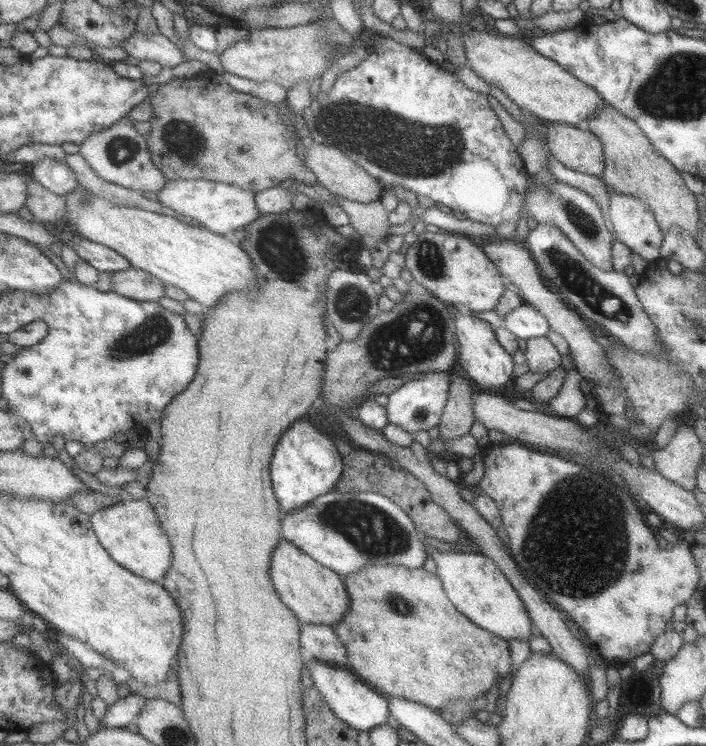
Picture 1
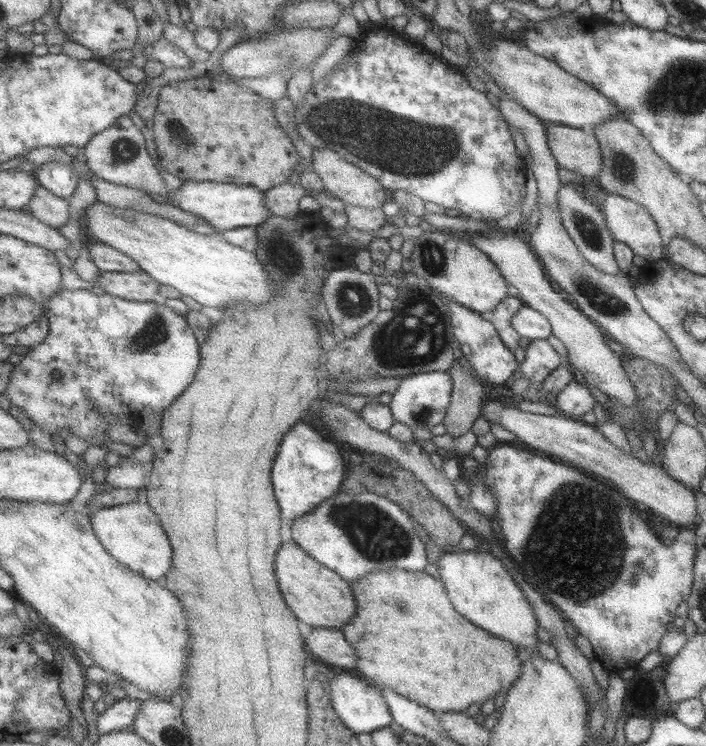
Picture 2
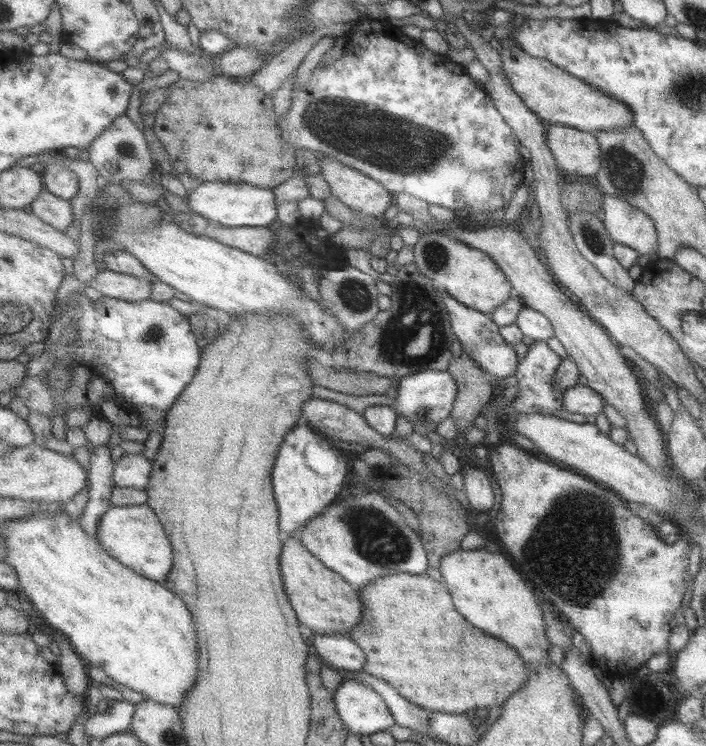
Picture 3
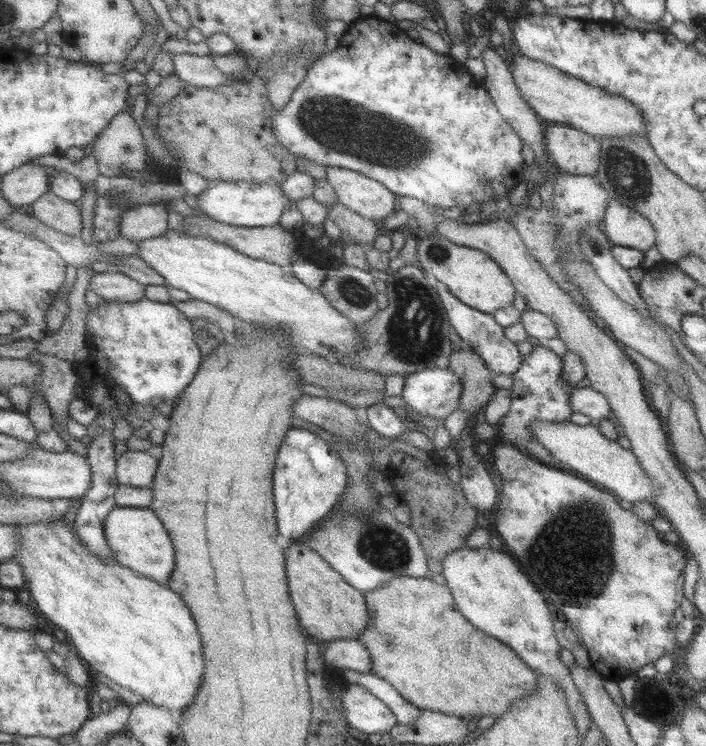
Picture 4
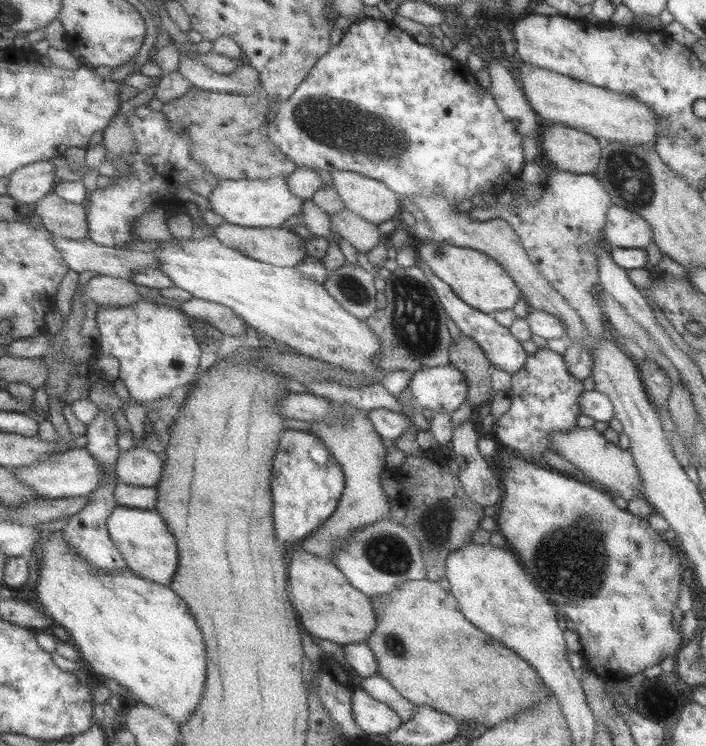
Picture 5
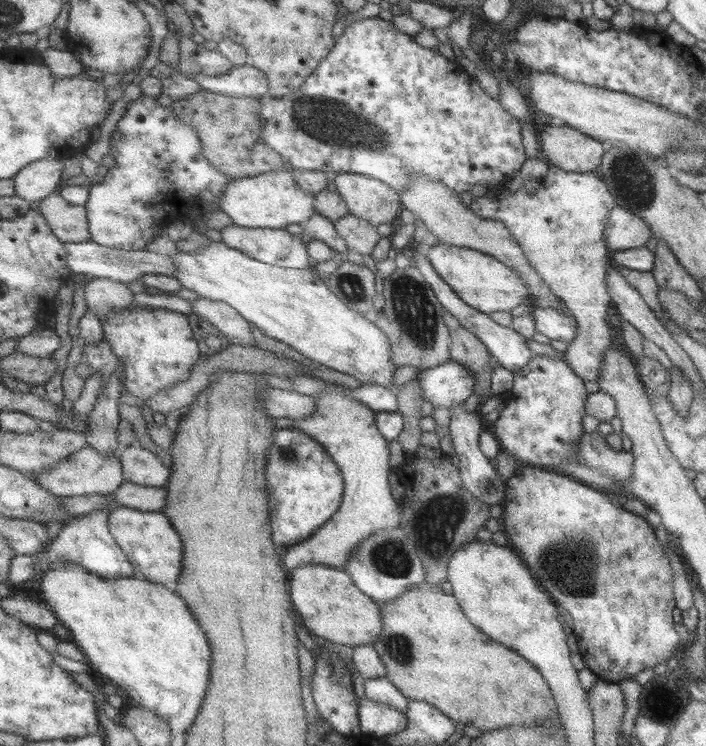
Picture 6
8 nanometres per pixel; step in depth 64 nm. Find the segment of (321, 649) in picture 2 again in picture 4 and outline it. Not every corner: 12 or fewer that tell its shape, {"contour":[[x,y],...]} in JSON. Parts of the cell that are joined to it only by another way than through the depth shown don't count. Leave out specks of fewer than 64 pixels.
{"contour":[[357,639],[321,640],[328,668],[372,672]]}

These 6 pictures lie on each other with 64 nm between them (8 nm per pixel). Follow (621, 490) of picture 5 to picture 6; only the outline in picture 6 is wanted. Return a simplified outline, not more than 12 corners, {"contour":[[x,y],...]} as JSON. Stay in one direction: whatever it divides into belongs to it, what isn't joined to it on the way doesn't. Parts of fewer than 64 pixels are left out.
{"contour":[[582,432],[575,457],[616,484],[632,475],[633,454]]}

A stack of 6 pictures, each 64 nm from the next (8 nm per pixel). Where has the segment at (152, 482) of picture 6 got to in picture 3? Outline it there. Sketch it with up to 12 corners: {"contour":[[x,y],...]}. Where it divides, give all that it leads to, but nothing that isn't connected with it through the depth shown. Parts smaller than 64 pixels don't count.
{"contour":[[143,454],[123,455],[117,487],[146,490],[154,464]]}

